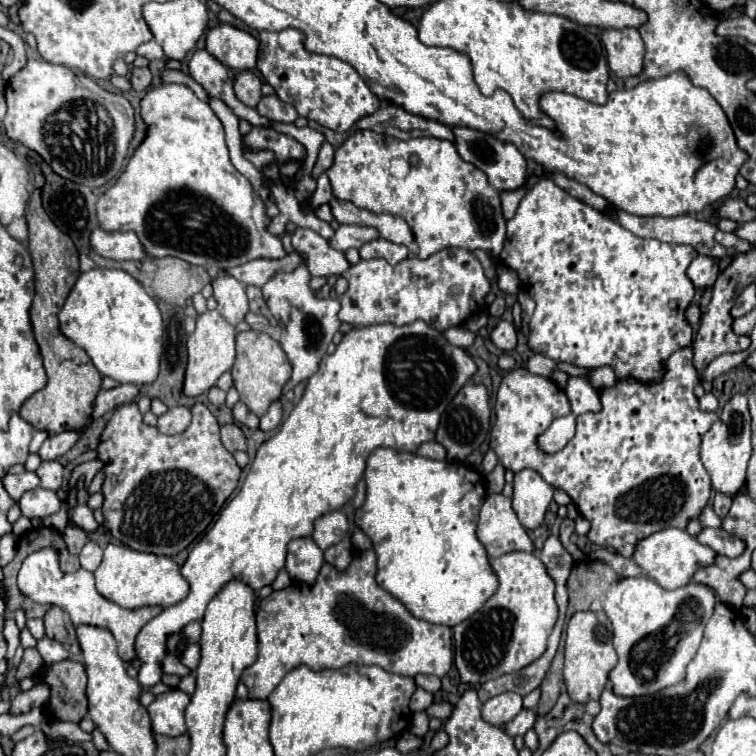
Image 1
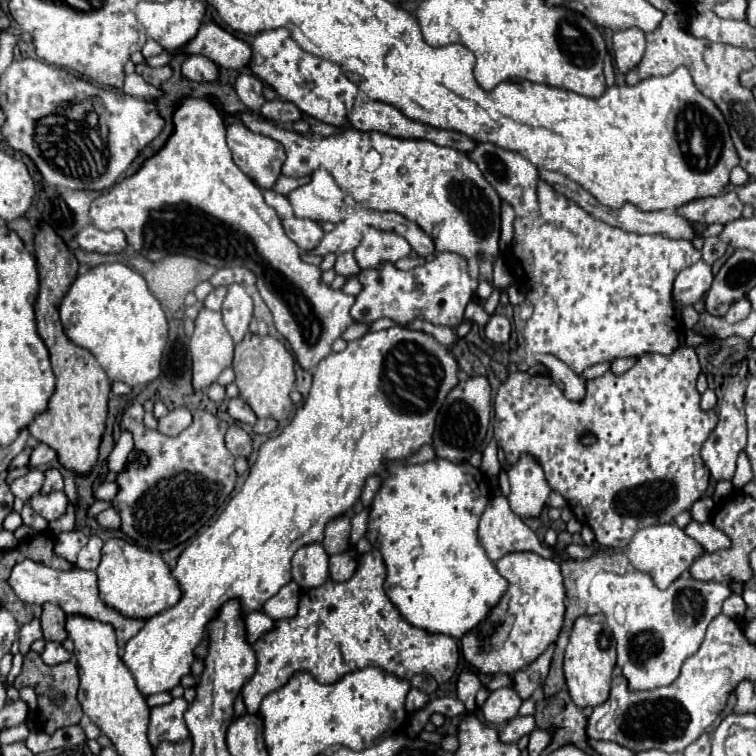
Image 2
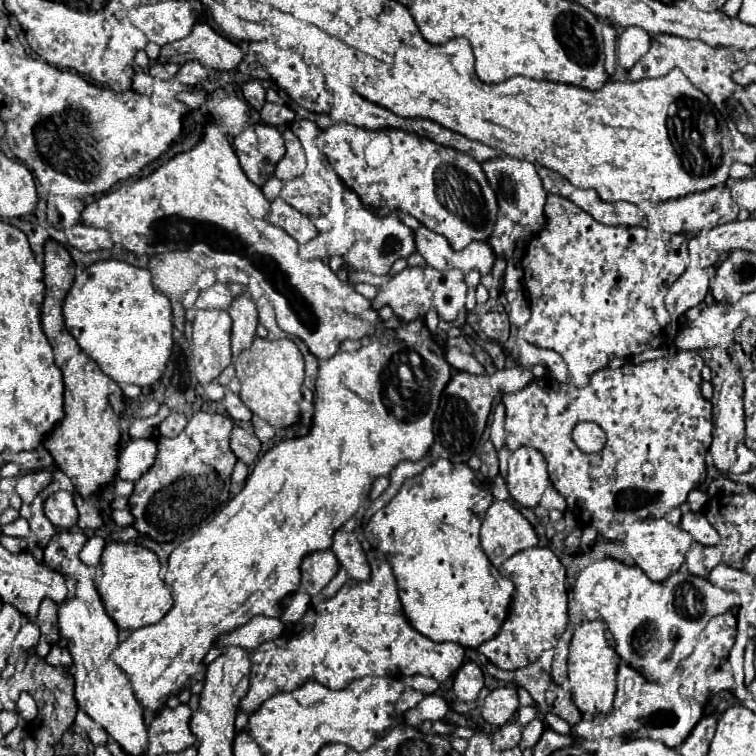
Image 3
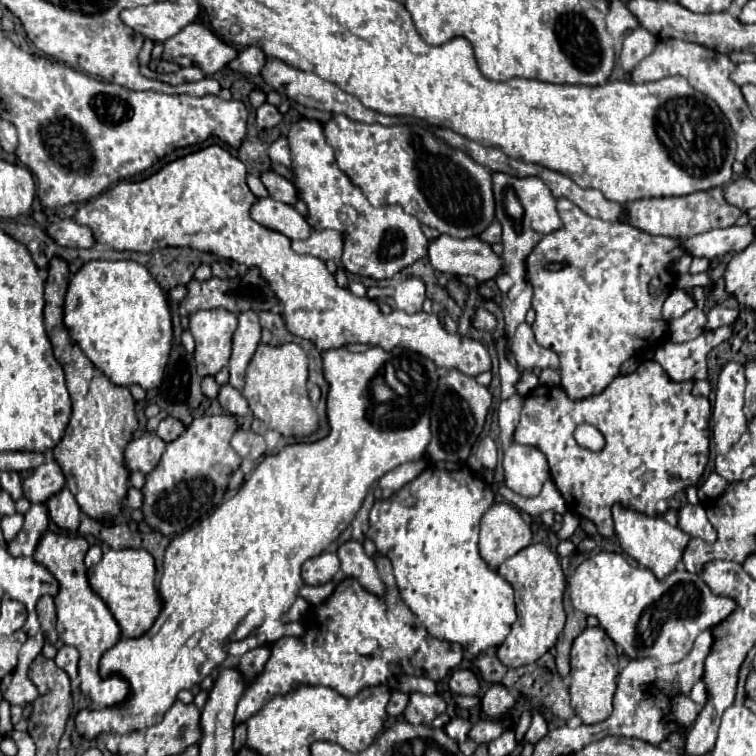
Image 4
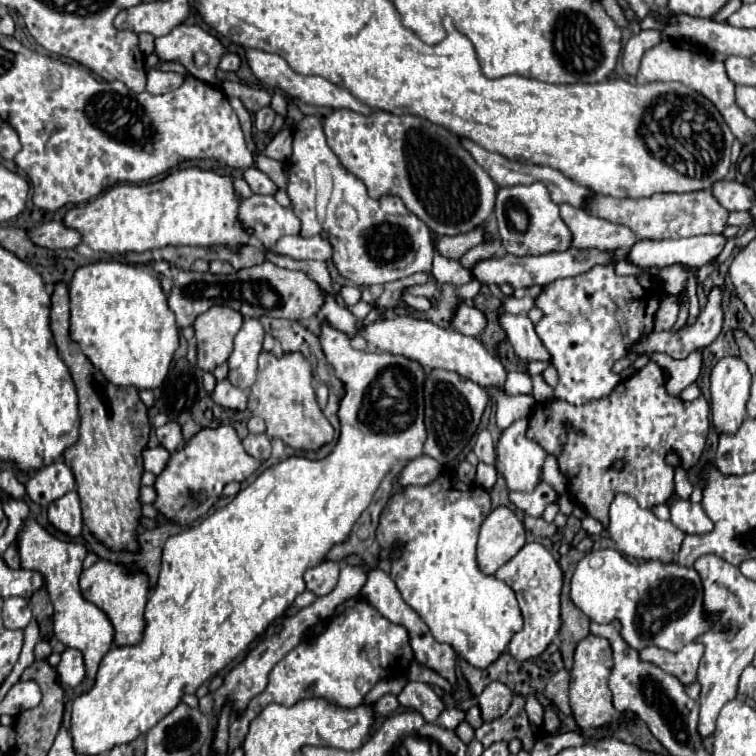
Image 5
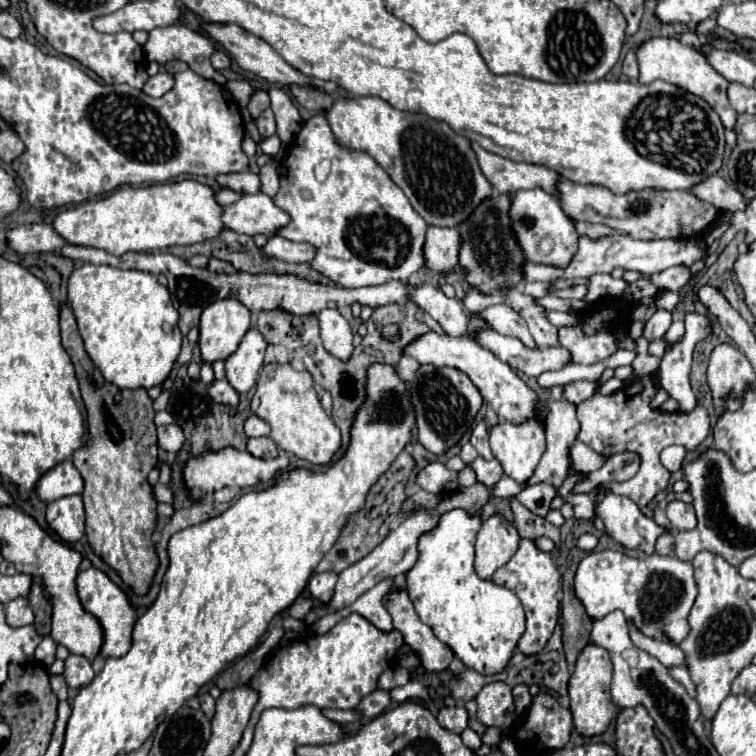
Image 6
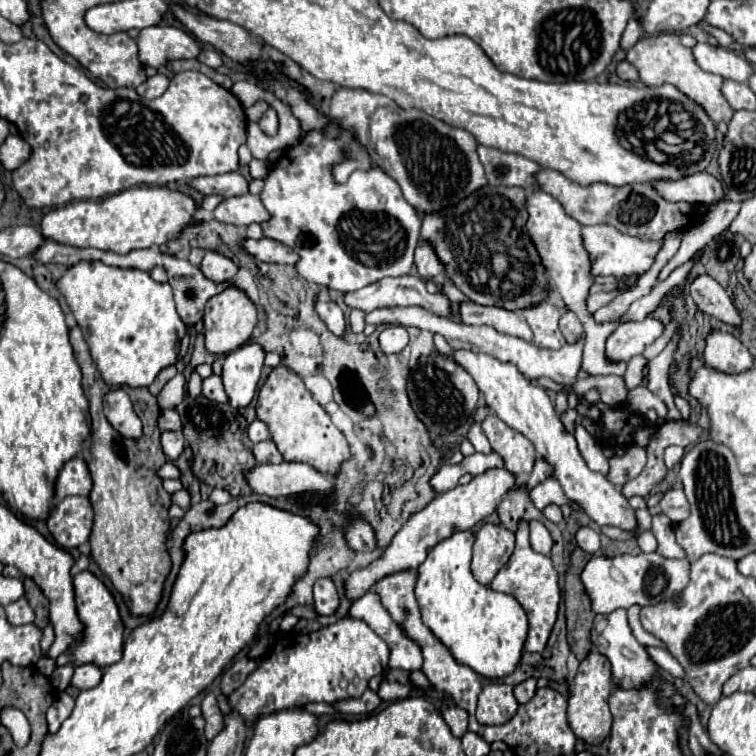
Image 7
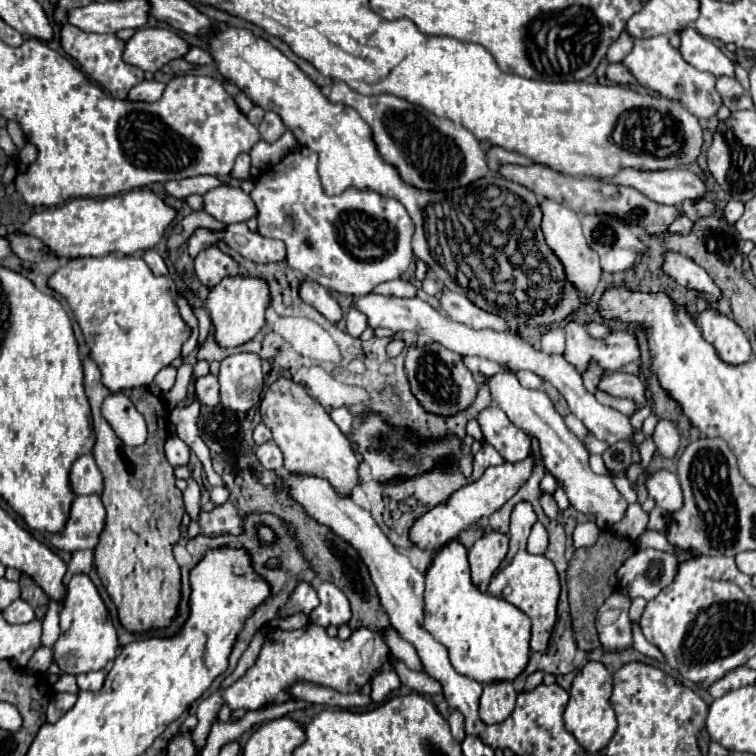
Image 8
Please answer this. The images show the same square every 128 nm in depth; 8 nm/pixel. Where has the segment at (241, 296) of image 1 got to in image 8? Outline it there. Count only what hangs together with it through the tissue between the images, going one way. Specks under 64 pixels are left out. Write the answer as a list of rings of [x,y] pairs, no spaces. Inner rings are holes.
[[[242,352],[228,356],[220,362],[220,402],[234,410],[244,412],[258,404],[264,374],[262,374],[262,360],[254,352]]]

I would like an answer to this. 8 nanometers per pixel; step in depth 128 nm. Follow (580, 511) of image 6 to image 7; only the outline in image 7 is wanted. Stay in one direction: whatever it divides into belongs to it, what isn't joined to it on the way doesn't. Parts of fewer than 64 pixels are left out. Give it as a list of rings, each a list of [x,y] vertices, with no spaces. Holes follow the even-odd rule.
[[[548,478],[548,482],[544,480],[544,482],[540,482],[540,486],[532,488],[530,490],[530,500],[538,510],[544,510],[551,503],[558,504],[560,507],[564,504],[570,504],[572,509],[580,510],[579,505],[566,498],[566,494],[562,492],[562,488],[555,478]]]

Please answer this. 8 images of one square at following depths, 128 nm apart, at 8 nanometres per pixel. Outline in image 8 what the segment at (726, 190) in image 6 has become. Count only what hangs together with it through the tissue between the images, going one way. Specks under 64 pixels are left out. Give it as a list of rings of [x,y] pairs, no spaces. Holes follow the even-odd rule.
[[[626,168],[618,172],[612,178],[612,182],[632,186],[642,194],[646,194],[650,200],[660,204],[670,204],[670,206],[680,206],[684,198],[690,200],[704,198],[708,192],[706,182],[686,168],[658,170],[658,172]]]

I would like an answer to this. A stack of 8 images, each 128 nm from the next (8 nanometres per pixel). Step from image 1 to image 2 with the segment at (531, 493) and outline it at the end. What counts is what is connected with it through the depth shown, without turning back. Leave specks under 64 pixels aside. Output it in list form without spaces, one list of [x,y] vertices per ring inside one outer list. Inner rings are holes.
[[[522,456],[520,462],[510,468],[508,478],[512,486],[508,496],[512,512],[520,518],[538,518],[552,492],[540,464],[530,456]]]

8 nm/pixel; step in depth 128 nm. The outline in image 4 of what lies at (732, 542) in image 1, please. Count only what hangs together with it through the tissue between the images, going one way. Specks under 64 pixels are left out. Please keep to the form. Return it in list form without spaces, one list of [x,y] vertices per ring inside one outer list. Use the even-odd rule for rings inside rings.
[[[692,504],[682,506],[680,514],[678,514],[678,526],[690,538],[702,538],[706,542],[716,542],[716,530],[708,522],[702,506],[692,506]]]

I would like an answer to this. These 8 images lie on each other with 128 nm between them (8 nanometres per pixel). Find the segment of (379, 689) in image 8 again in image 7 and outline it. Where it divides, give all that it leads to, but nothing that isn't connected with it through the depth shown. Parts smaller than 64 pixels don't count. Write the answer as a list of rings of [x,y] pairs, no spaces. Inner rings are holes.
[[[384,680],[380,690],[378,690],[378,696],[384,700],[384,702],[394,702],[394,700],[400,700],[400,698],[406,698],[410,696],[412,688],[408,684],[398,684],[398,682],[388,682]]]

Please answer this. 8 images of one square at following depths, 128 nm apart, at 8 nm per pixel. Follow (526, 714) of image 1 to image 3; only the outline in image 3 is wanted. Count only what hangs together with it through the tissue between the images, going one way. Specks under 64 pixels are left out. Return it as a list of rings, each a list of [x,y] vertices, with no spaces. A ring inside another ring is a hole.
[[[506,722],[504,726],[500,726],[494,736],[492,736],[492,744],[498,748],[498,750],[506,750],[506,748],[512,748],[520,742],[520,736],[522,736],[522,726],[518,722]]]

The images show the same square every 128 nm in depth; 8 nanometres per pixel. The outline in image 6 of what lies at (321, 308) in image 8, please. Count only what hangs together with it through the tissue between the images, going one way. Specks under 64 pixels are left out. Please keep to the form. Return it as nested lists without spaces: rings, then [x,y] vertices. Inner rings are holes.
[[[322,310],[318,314],[320,322],[320,338],[324,342],[324,348],[340,360],[348,360],[352,356],[352,330],[348,322],[342,318],[338,310]]]

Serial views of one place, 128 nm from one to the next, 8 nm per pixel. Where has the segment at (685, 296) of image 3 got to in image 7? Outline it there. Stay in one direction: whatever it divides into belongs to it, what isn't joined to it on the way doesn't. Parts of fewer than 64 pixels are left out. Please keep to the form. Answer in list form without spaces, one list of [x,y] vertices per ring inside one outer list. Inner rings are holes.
[[[658,318],[642,322],[622,322],[606,342],[606,358],[614,362],[628,362],[632,356],[642,354],[664,330]]]

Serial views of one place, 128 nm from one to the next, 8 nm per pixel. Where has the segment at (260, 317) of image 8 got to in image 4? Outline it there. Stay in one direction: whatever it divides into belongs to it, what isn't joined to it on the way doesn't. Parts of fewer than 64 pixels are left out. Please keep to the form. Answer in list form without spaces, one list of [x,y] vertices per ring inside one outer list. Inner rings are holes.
[[[224,308],[198,310],[190,316],[190,332],[196,342],[194,360],[200,376],[216,376],[228,364],[236,324],[236,314]]]

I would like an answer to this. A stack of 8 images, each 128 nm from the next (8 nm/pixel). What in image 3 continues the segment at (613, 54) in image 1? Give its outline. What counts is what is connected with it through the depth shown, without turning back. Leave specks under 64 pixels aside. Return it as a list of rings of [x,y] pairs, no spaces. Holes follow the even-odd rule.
[[[638,26],[624,28],[618,38],[618,64],[630,70],[648,52],[648,46],[650,36],[642,28]]]

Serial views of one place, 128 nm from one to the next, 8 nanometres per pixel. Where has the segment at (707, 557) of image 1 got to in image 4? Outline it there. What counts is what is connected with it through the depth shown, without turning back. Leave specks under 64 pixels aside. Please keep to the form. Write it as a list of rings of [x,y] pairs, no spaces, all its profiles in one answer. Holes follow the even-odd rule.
[[[614,506],[612,514],[618,542],[630,558],[634,558],[644,568],[652,570],[656,578],[666,578],[672,570],[676,570],[676,564],[682,560],[684,546],[688,546],[690,542],[690,536],[686,532],[682,532],[678,526],[670,526],[660,516],[644,516],[634,510],[624,510],[622,506]]]

